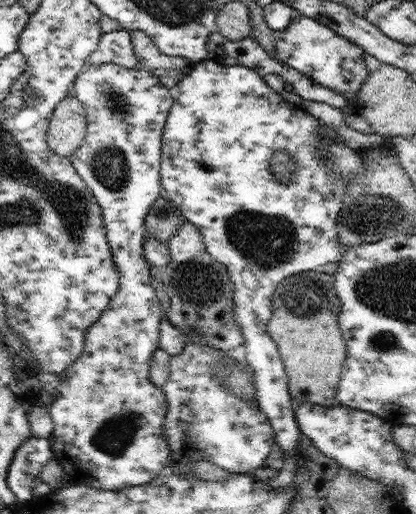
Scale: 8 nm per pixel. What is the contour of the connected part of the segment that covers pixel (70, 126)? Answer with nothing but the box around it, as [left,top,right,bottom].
[46,95,87,156]

